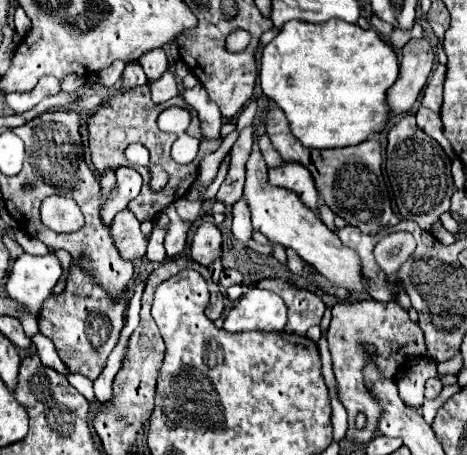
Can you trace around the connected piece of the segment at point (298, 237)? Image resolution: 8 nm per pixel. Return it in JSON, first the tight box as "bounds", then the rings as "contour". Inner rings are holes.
{"bounds":[244,145,364,293],"contour":[[[254,145],[252,155],[246,163],[246,185],[244,199],[252,213],[254,229],[262,231],[272,243],[280,243],[292,247],[304,261],[314,265],[322,275],[326,275],[334,285],[346,287],[350,293],[364,293],[362,285],[362,269],[356,253],[342,245],[342,241],[316,217],[312,209],[308,209],[296,193],[288,189],[280,189],[268,183],[268,165],[260,155],[258,145]]]}

